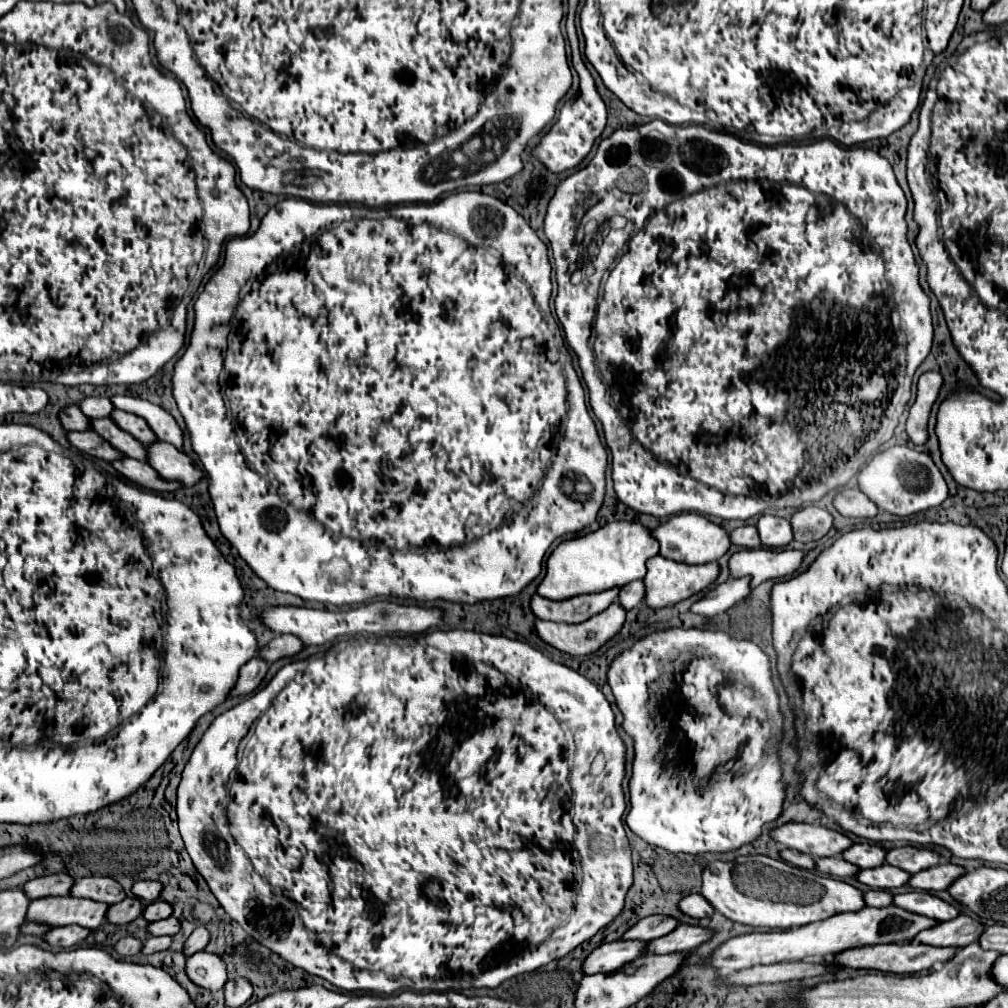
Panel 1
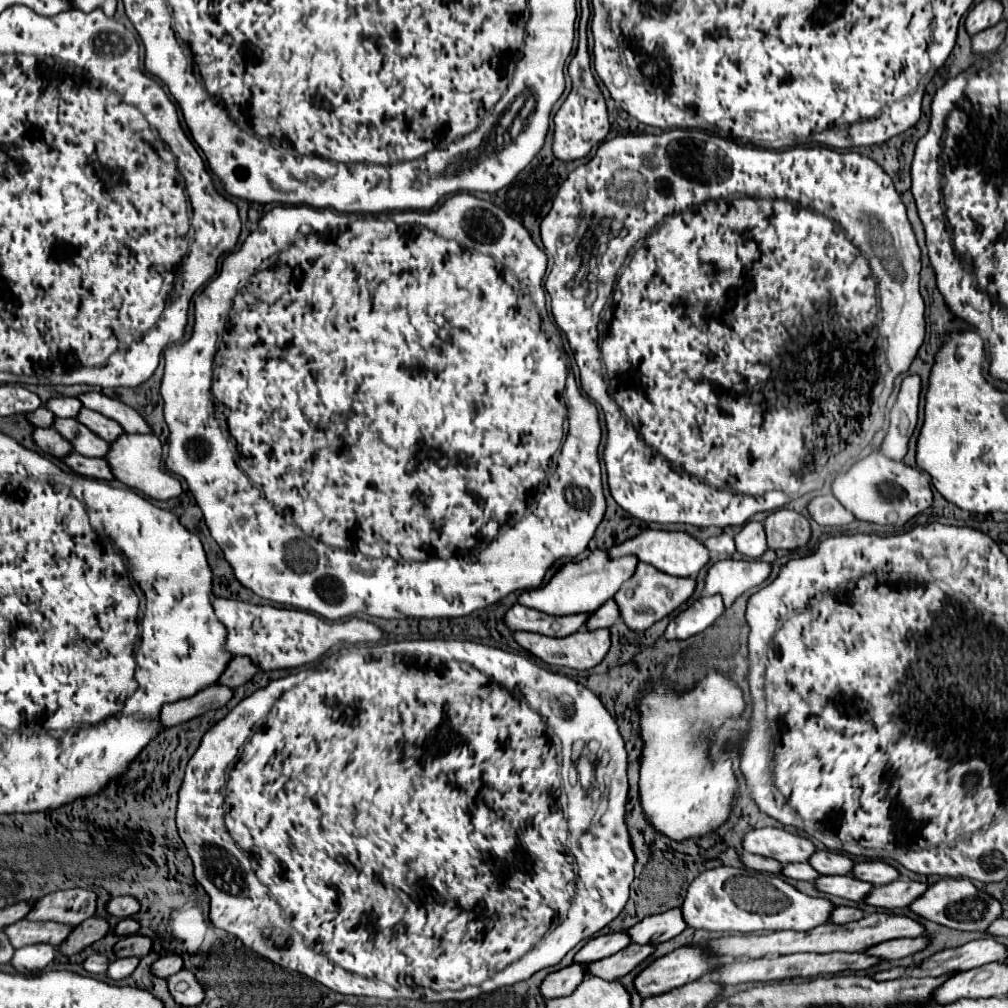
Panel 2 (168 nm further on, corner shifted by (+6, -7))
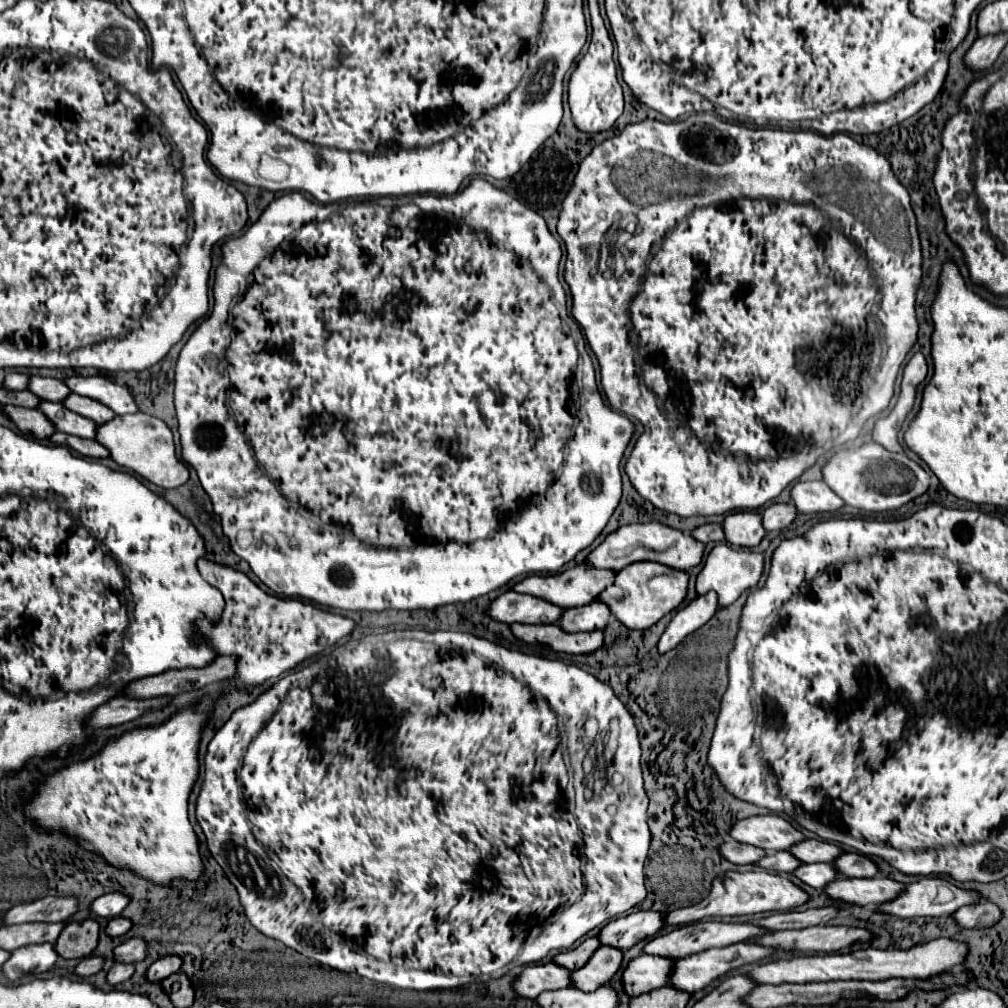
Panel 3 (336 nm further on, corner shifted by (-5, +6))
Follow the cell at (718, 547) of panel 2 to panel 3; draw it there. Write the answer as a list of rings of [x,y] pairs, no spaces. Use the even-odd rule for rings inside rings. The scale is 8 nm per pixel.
[[[708,523],[708,525],[702,525],[698,529],[692,531],[692,535],[704,543],[722,543],[726,541],[726,535],[724,535],[724,529],[720,523]]]

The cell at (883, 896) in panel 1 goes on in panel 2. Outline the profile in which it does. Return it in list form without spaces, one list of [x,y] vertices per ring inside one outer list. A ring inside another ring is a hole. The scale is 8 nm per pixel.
[[[839,906],[833,910],[833,914],[829,916],[831,924],[847,924],[853,920],[859,920],[863,916],[863,912],[859,908],[851,908],[851,906]]]

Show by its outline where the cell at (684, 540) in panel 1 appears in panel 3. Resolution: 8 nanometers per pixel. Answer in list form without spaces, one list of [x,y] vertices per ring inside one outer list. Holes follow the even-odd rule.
[[[658,521],[642,523],[642,525],[624,525],[610,533],[590,555],[588,563],[596,565],[598,569],[614,569],[620,571],[622,567],[636,563],[636,561],[660,561],[672,569],[688,571],[690,567],[696,567],[702,561],[704,555],[704,543],[694,539],[692,535],[686,535],[684,531],[678,531],[674,527],[668,527]]]

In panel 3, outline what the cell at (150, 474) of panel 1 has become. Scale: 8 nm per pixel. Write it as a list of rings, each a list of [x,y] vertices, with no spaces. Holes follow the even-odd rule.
[[[56,431],[50,441],[58,443],[58,445],[64,445],[64,447],[70,447],[72,451],[84,455],[84,457],[92,457],[92,459],[106,459],[110,457],[110,451],[100,445],[98,441],[90,441],[90,439],[80,439],[76,435],[68,435],[68,433],[62,433],[62,431]]]

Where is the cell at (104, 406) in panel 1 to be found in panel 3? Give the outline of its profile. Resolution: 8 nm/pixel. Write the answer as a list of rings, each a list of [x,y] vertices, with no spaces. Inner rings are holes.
[[[32,377],[28,391],[40,395],[44,401],[64,401],[72,393],[64,381],[50,377]]]

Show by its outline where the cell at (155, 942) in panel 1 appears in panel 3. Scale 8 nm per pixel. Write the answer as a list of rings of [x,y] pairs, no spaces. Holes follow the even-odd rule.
[[[114,963],[114,967],[108,971],[108,983],[118,985],[118,983],[130,979],[134,973],[134,967],[136,967],[134,963]]]

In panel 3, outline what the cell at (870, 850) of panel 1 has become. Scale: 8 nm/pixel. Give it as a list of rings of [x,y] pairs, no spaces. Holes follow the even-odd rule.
[[[808,839],[802,841],[800,845],[794,845],[790,849],[792,855],[796,855],[802,863],[822,863],[822,861],[836,861],[836,857],[840,857],[844,851],[830,843],[830,841],[822,841],[822,839]]]

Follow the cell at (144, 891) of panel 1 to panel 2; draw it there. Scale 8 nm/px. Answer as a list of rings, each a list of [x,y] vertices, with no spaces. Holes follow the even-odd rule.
[[[117,896],[109,900],[105,910],[117,918],[129,918],[139,912],[139,902],[133,896]]]

